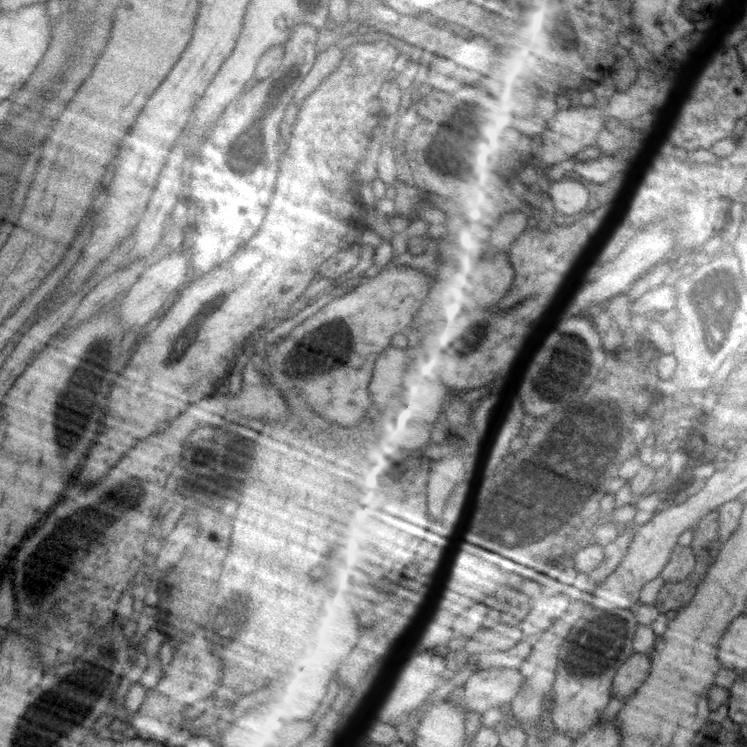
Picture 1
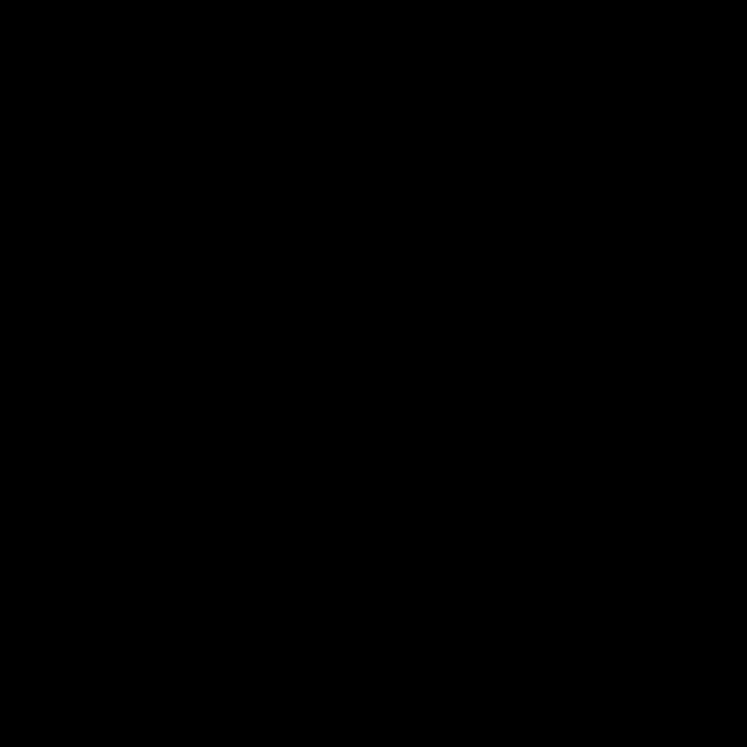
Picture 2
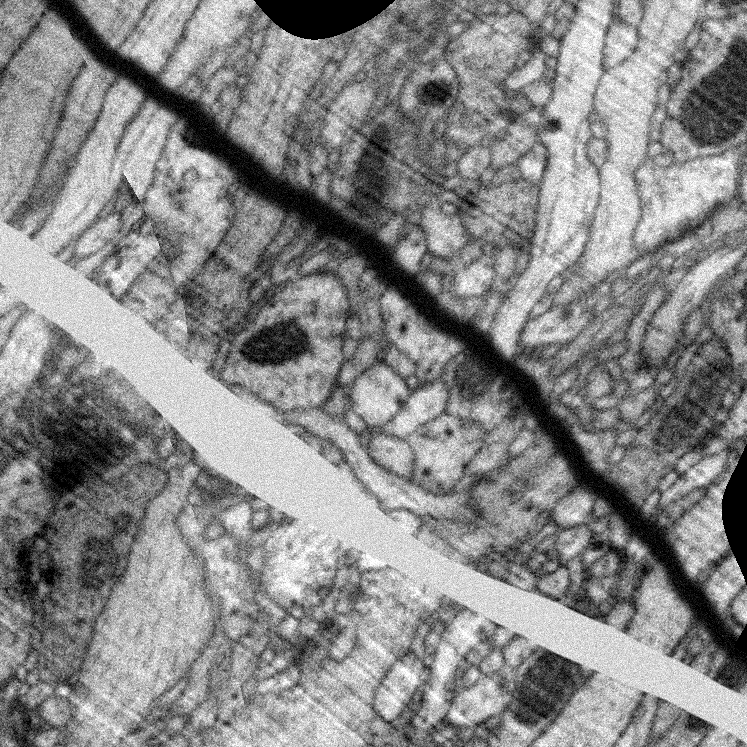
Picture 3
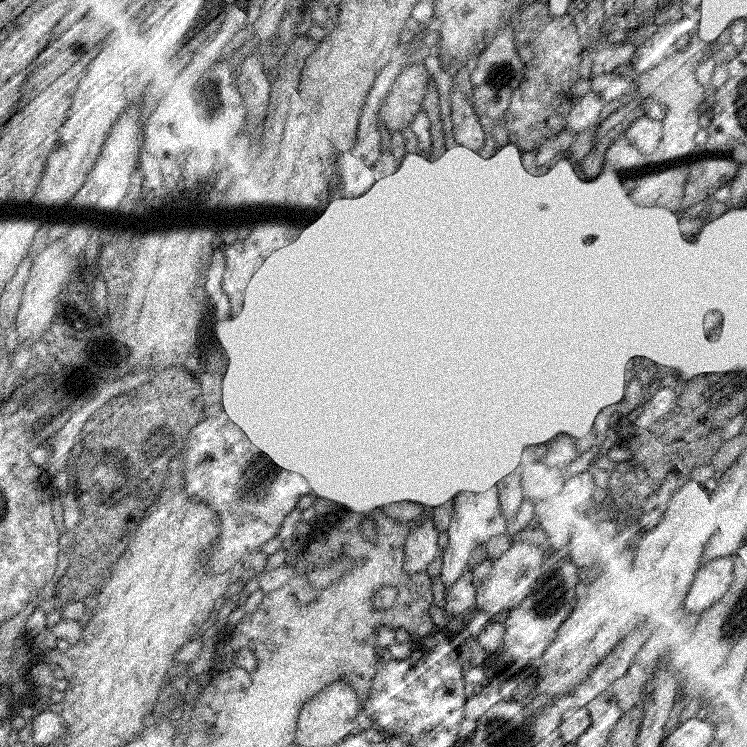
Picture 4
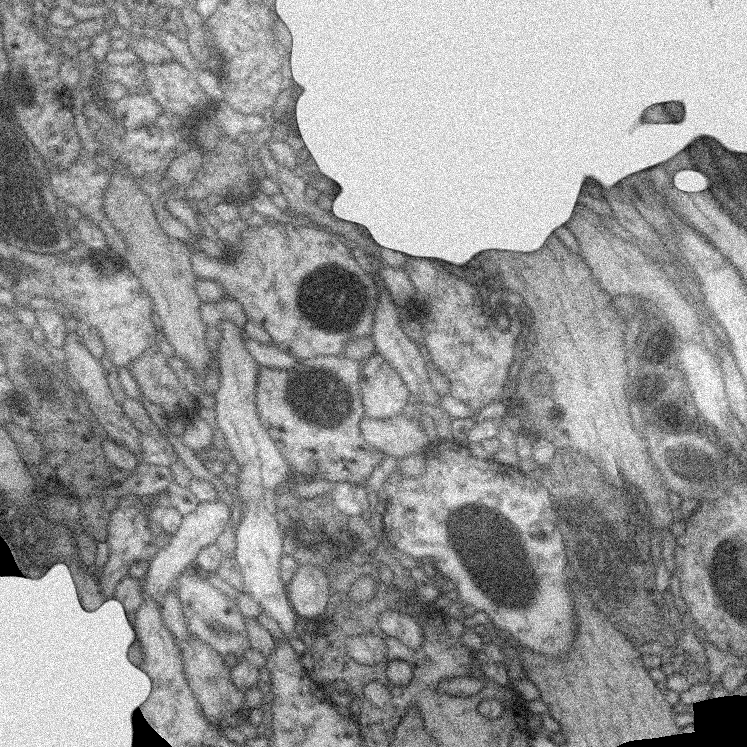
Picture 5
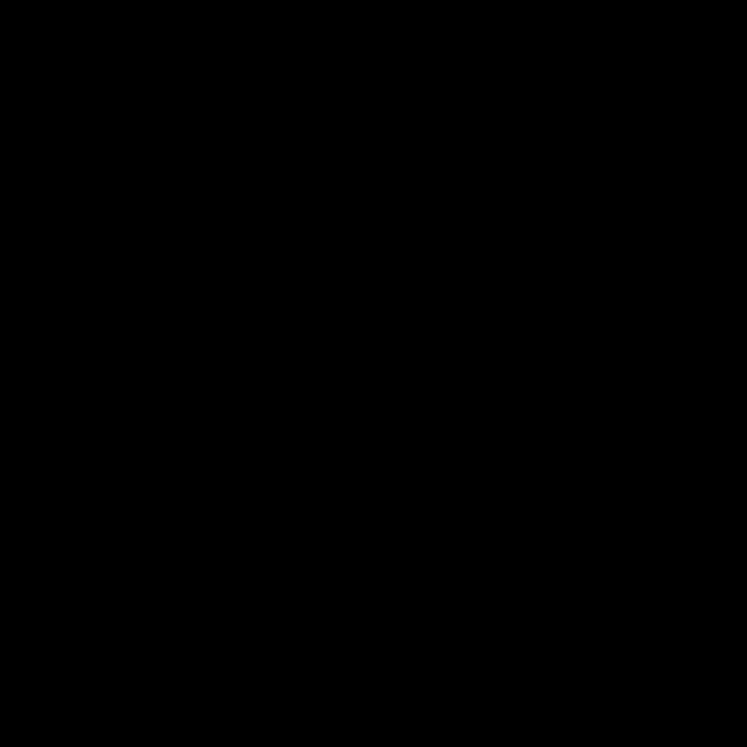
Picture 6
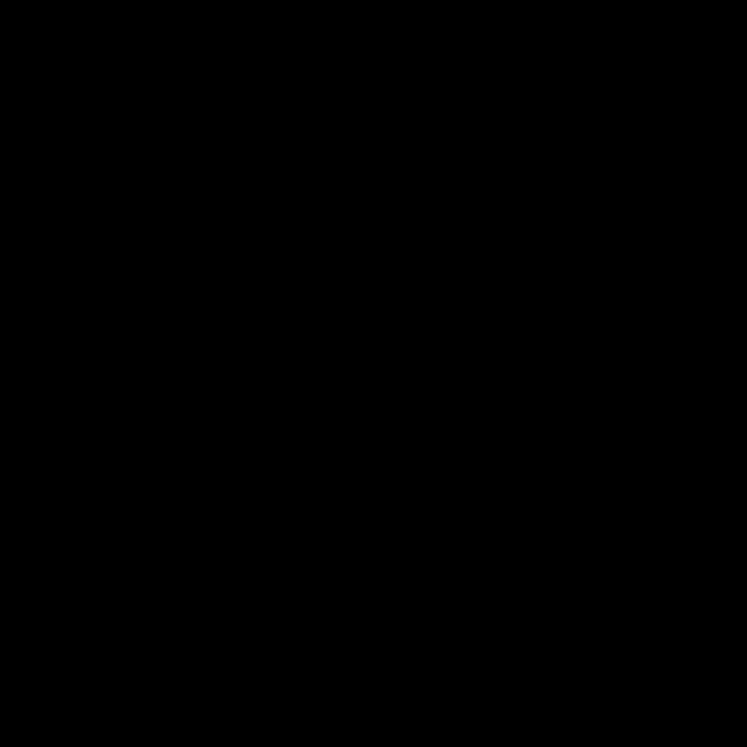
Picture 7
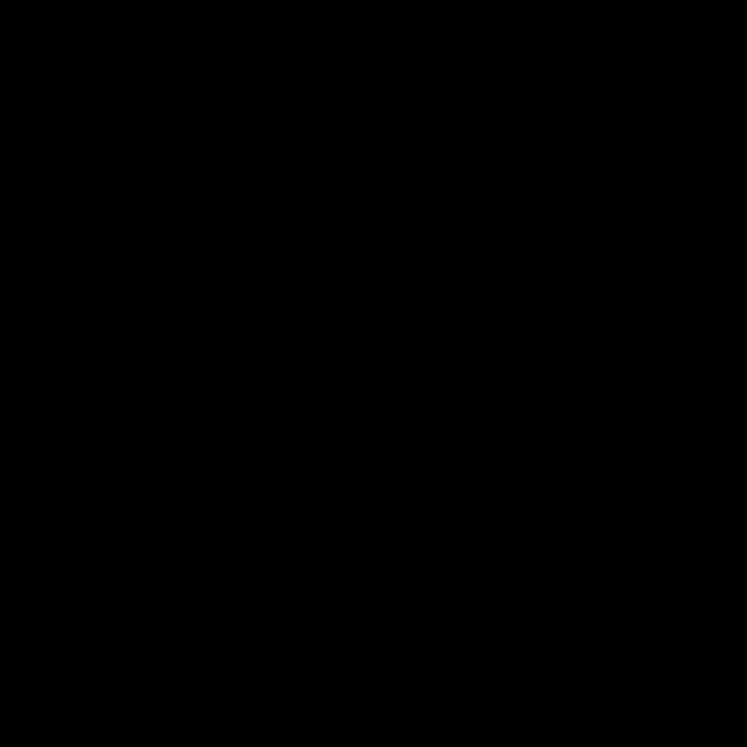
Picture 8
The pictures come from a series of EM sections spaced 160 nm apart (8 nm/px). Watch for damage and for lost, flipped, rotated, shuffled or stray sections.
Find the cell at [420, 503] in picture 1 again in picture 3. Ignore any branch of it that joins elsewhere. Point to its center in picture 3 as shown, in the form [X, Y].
[300, 553]

